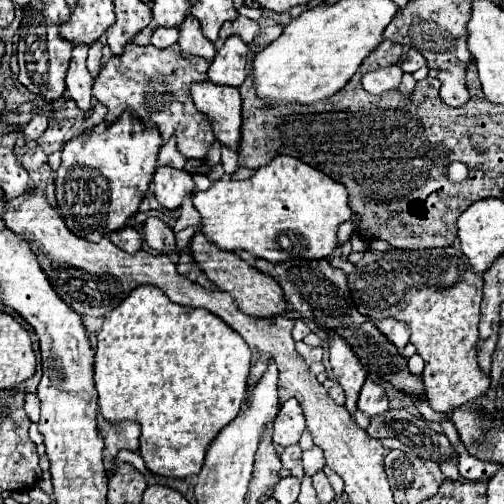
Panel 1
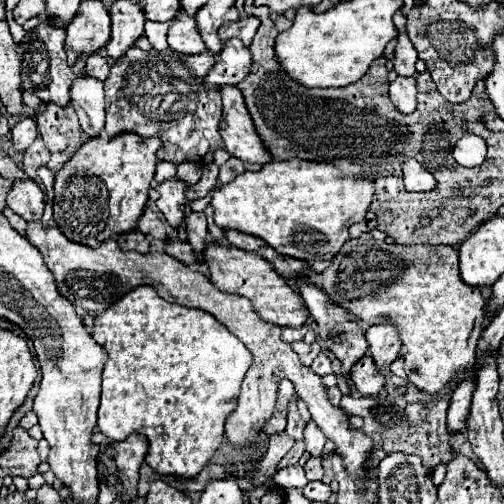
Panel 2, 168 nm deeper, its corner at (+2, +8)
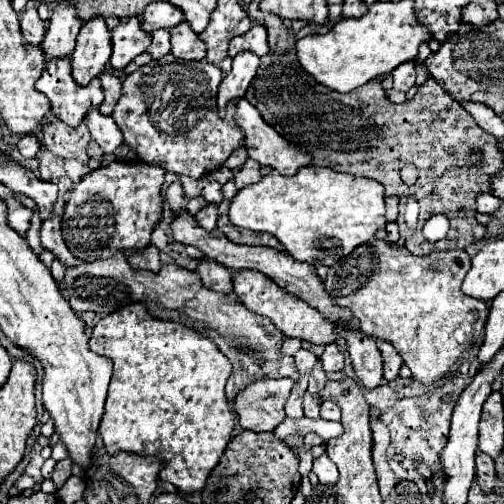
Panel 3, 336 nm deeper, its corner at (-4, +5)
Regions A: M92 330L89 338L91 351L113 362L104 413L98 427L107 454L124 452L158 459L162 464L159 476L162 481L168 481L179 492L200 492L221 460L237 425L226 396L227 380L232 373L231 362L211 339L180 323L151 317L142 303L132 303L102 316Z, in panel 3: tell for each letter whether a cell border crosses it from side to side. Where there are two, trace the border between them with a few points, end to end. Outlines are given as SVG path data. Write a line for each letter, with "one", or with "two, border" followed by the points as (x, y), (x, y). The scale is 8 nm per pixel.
A: one

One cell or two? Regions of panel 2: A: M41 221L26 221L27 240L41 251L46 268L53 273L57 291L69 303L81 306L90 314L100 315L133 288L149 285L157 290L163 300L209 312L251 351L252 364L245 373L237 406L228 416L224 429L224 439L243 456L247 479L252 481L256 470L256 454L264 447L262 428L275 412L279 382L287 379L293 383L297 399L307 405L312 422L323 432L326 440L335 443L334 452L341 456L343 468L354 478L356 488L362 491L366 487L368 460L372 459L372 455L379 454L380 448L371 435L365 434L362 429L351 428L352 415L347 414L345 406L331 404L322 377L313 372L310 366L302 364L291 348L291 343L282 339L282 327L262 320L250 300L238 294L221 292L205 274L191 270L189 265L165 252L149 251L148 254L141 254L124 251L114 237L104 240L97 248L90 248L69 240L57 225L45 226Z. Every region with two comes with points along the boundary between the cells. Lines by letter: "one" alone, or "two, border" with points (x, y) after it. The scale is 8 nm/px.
A: one

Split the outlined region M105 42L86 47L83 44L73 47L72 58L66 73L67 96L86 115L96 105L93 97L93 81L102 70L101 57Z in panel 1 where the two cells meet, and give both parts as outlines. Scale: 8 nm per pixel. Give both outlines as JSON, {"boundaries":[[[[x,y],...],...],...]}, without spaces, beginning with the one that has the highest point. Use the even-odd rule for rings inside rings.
{"boundaries":[[[[100,40],[98,43],[92,44],[88,50],[86,67],[89,71],[89,74],[91,74],[93,78],[97,78],[102,70],[103,64],[101,62],[101,50],[103,50],[104,44],[105,42],[103,42],[103,40]]],[[[79,44],[73,47],[72,58],[66,73],[67,96],[74,100],[75,105],[86,115],[96,105],[93,97],[94,78],[86,67],[89,47]]]]}

